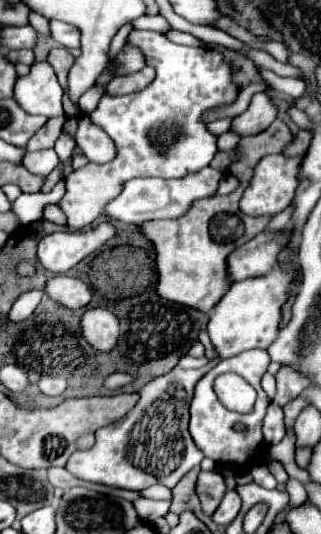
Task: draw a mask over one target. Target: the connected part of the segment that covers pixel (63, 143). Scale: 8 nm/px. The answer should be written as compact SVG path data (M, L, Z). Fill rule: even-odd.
M61 134L61 138L55 144L55 152L59 156L59 164L63 164L63 174L61 174L63 180L73 172L73 166L71 166L71 150L73 150L73 146L75 146L75 142L67 134Z

